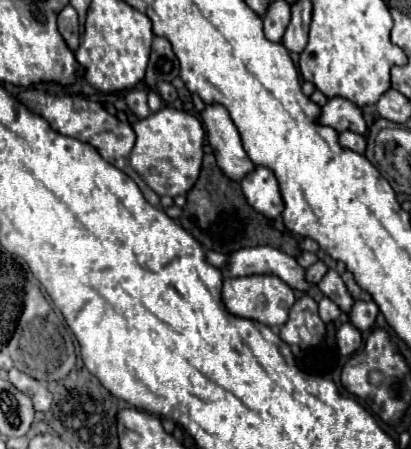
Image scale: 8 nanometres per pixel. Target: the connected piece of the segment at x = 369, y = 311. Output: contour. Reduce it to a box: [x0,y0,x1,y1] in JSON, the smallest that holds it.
[350,300,378,330]

